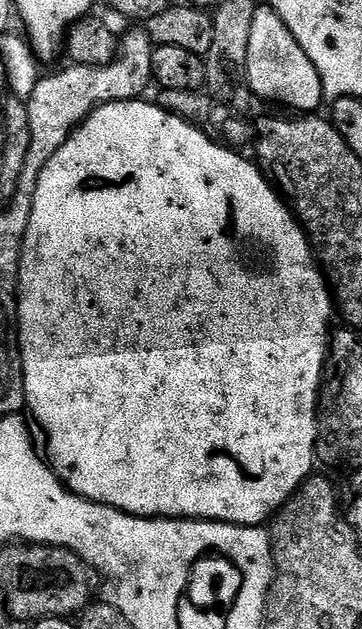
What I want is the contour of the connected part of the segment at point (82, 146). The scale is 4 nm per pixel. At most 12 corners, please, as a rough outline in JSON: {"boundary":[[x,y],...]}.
{"boundary":[[147,99],[46,162],[24,398],[83,500],[263,525],[334,297]]}

